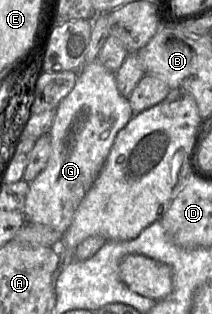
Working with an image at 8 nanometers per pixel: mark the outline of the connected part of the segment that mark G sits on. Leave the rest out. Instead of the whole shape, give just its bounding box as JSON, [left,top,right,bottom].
[23,59,133,232]

